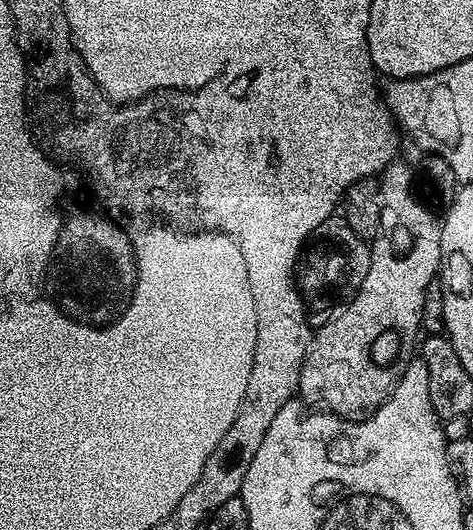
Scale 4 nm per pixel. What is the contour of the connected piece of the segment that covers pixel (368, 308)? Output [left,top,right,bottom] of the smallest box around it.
[297,161,441,419]

